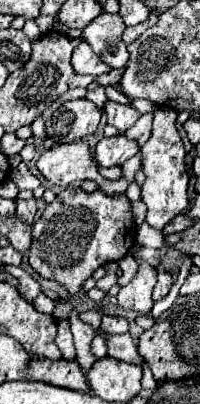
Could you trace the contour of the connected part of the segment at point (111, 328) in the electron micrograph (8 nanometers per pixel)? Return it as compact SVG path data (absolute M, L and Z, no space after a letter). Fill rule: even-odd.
M104 315L100 325L101 329L106 329L106 332L112 334L124 334L129 331L129 324L122 317L110 317Z

